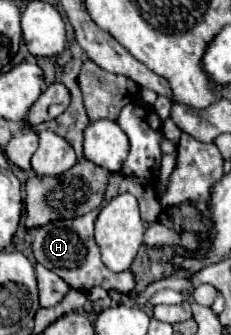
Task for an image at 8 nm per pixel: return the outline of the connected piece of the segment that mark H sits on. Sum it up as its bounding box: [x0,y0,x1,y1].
[32,210,134,292]

